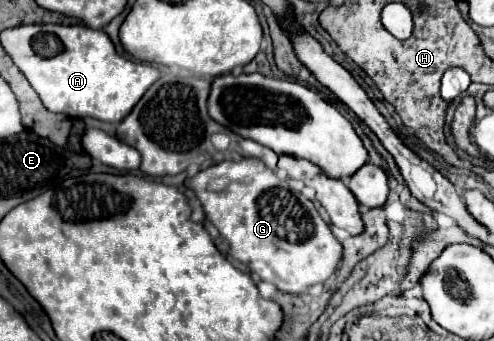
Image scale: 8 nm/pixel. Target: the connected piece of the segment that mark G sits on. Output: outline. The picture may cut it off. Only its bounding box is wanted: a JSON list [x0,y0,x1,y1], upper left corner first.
[186,160,342,300]

